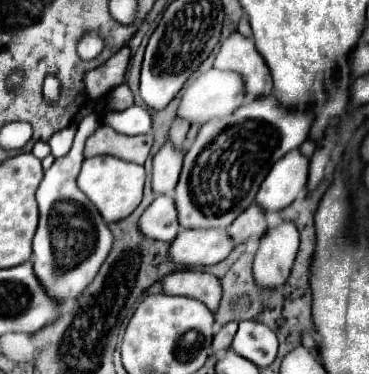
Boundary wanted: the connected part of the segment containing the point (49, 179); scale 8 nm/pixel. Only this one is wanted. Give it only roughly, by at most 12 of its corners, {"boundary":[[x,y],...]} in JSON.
{"boundary":[[84,141],[44,173],[34,275],[60,305],[76,301],[112,247],[76,185]]}

